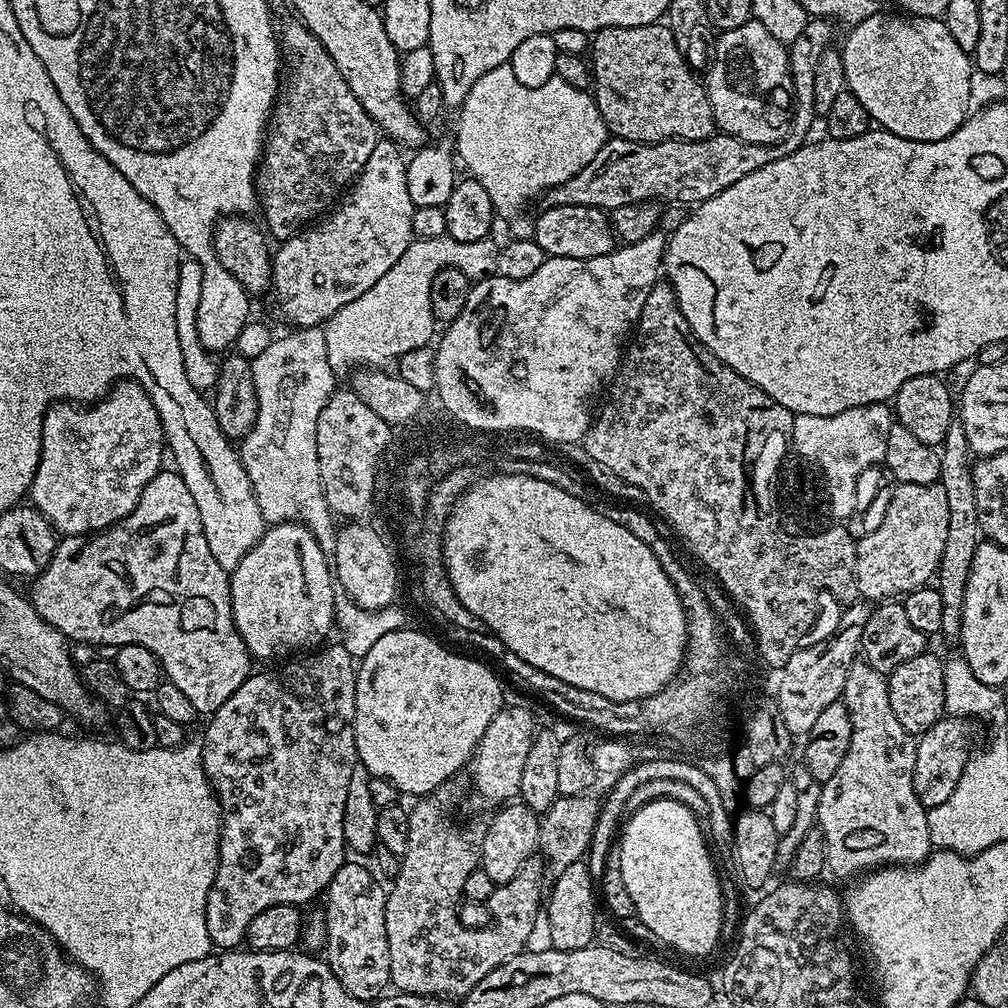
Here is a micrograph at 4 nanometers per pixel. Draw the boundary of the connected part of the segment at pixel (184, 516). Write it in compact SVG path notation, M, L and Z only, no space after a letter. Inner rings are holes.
M161 470L158 475L142 490L140 501L130 515L125 520L120 521L118 526L104 528L100 532L94 532L86 536L64 536L57 543L54 554L50 562L40 571L39 576L31 581L32 592L30 599L32 606L39 616L50 626L54 626L69 641L85 640L87 644L99 646L101 644L110 644L119 646L121 644L141 644L150 650L158 658L163 675L167 683L178 686L186 698L190 698L190 703L196 707L197 713L211 714L226 702L226 698L244 681L246 669L244 669L244 660L246 661L246 649L240 636L234 630L232 622L232 585L230 583L229 573L218 562L214 562L214 554L210 554L210 546L206 546L206 534L202 530L202 522L198 514L198 506L194 506L194 497L190 495L190 489L186 482L182 482L180 473L175 470ZM216 636L228 648L216 648Z

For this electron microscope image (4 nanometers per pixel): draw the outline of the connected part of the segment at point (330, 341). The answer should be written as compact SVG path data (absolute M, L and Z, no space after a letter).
M446 234L429 240L413 239L406 254L402 254L402 258L398 258L398 262L394 262L394 266L390 266L390 270L386 270L386 274L382 274L382 278L378 278L378 282L374 282L370 290L366 290L366 294L354 298L354 302L346 302L342 310L338 310L324 321L322 327L326 338L326 354L333 373L341 374L340 372L347 370L348 364L380 366L387 359L398 360L407 351L425 347L429 343L427 340L432 336L432 328L434 329L430 310L430 286L434 282L434 274L438 274L438 270L443 268L457 268L473 282L493 275L496 272L497 249L492 248L492 243L491 239L487 239L463 244L451 240Z

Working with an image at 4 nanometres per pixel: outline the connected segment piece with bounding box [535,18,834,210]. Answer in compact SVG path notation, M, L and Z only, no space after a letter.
M828 18L809 19L808 25L802 29L802 34L798 34L798 38L794 38L794 42L787 45L788 65L792 75L794 111L791 128L778 143L747 144L738 138L723 134L713 134L706 137L705 140L667 140L657 144L639 144L629 140L610 138L604 143L602 150L598 150L598 154L594 154L594 158L590 158L590 162L586 166L582 166L582 170L578 170L578 174L574 174L574 178L566 178L566 182L553 188L545 188L543 192L539 193L535 197L537 209L543 210L554 206L590 206L591 208L611 210L618 206L630 206L645 202L675 202L685 206L695 206L701 200L708 200L711 196L718 195L722 190L734 186L734 182L746 178L746 174L754 174L754 170L762 170L762 166L798 150L809 139L808 131L811 130L812 123L818 119L818 113L814 106L814 69L817 68L818 58L822 58L824 51L833 47L832 24L833 21Z

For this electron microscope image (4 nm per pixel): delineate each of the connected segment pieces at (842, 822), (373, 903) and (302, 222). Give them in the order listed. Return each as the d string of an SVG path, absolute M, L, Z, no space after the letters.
M853 663L846 674L842 702L850 714L850 750L846 750L842 766L834 770L830 779L823 781L816 815L818 830L824 836L824 859L827 867L833 868L840 876L856 878L865 870L872 870L877 866L915 866L934 848L928 829L927 811L922 802L918 802L918 794L914 794L916 740L902 726L902 722L898 722L898 717L890 707L885 673L875 672L869 664Z
M346 862L334 874L326 889L328 905L322 908L326 942L322 952L326 963L354 998L375 1002L390 984L390 942L386 942L386 888L371 867Z
M293 22L284 29L281 27L278 39L286 57L287 71L289 68L292 73L289 76L287 73L279 89L266 129L262 163L256 169L256 190L262 212L264 208L262 222L267 235L273 241L283 242L313 222L319 221L337 203L341 193L366 166L366 158L370 158L370 150L374 150L378 139L378 129L370 114L366 114L362 102L354 98L354 90L346 86L346 78L342 78L338 66L334 66L334 58L326 54L322 42L314 38L314 34L305 24Z

